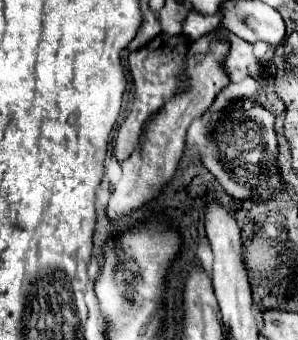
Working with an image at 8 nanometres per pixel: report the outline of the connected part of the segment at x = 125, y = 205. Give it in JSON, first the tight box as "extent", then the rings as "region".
{"extent":[107,34,231,218],"region":[[[207,34],[195,42],[191,42],[187,56],[185,56],[185,70],[183,70],[183,78],[187,78],[187,82],[183,84],[181,90],[175,92],[175,96],[171,100],[167,100],[163,104],[163,108],[159,108],[143,126],[139,144],[135,148],[135,152],[123,162],[123,176],[119,180],[119,184],[115,186],[115,192],[109,200],[109,208],[107,214],[111,218],[119,218],[129,214],[131,210],[141,208],[145,202],[149,202],[151,198],[155,198],[161,190],[163,184],[169,182],[169,178],[173,176],[173,172],[177,170],[177,164],[181,160],[183,148],[185,148],[185,134],[189,124],[193,122],[195,116],[205,114],[205,110],[213,104],[215,96],[231,82],[227,70],[223,68],[223,60],[229,54],[229,42],[225,38],[219,38],[217,34]]]}

